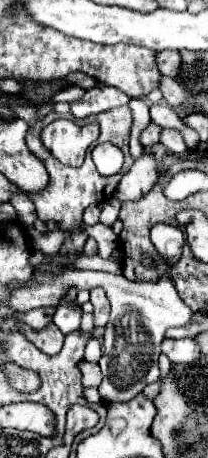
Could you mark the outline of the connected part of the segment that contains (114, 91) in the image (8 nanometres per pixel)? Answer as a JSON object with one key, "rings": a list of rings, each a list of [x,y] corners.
{"rings":[[[99,83],[97,87],[89,89],[81,101],[71,103],[71,113],[77,119],[85,119],[89,115],[97,115],[121,105],[129,105],[129,101],[131,97],[125,97],[117,87],[107,87]]]}

